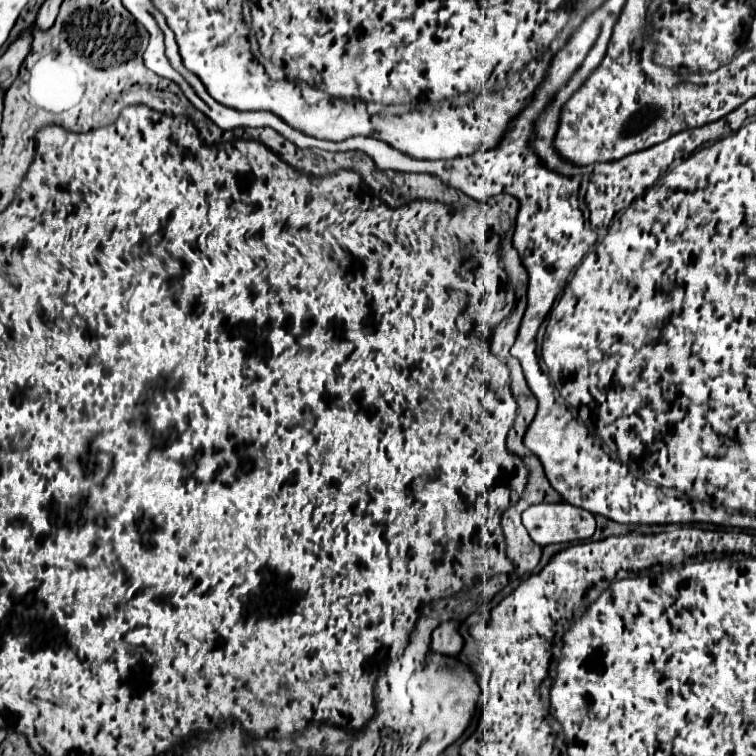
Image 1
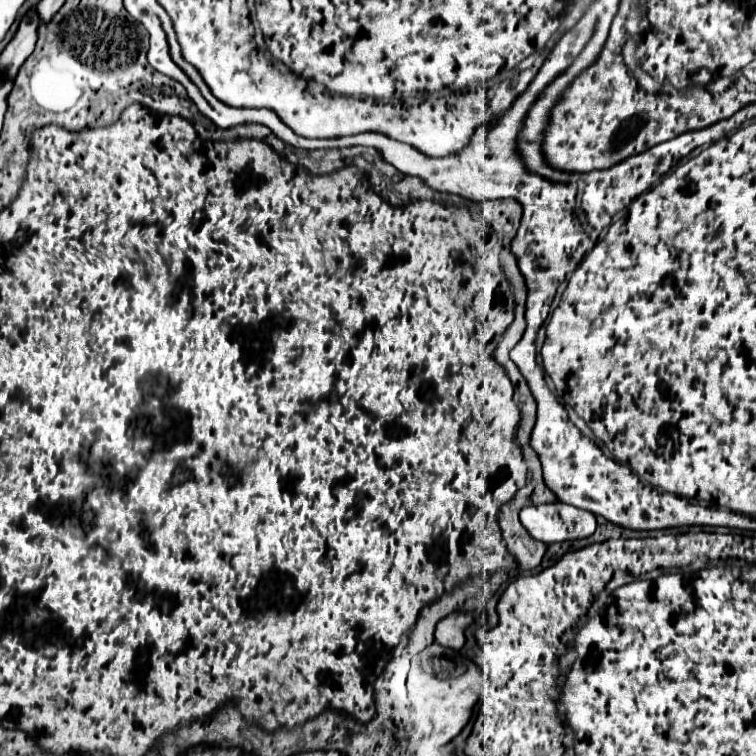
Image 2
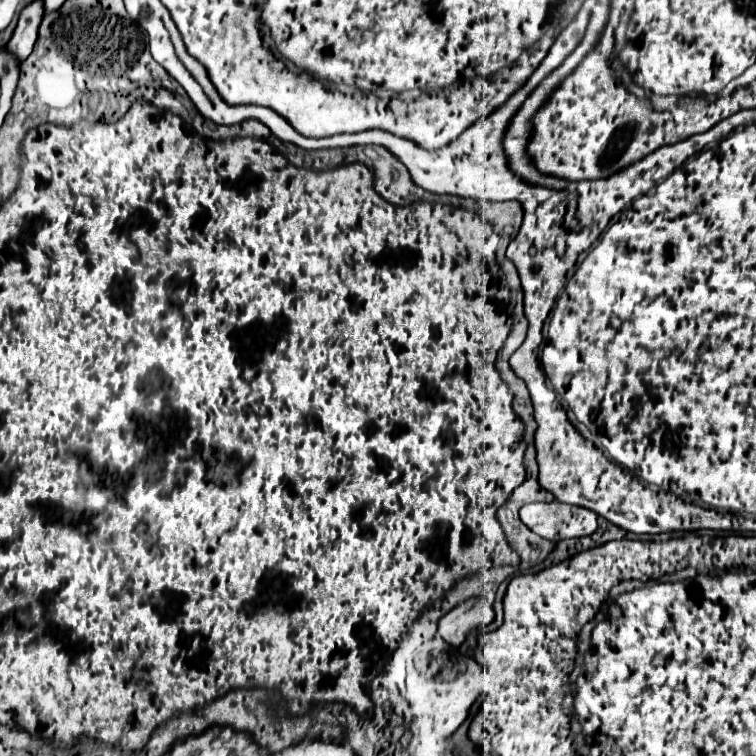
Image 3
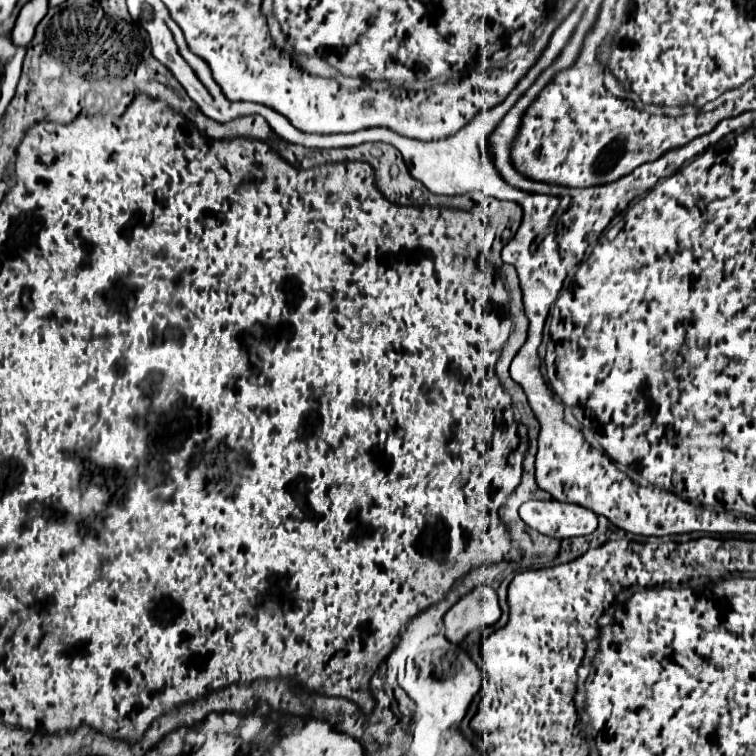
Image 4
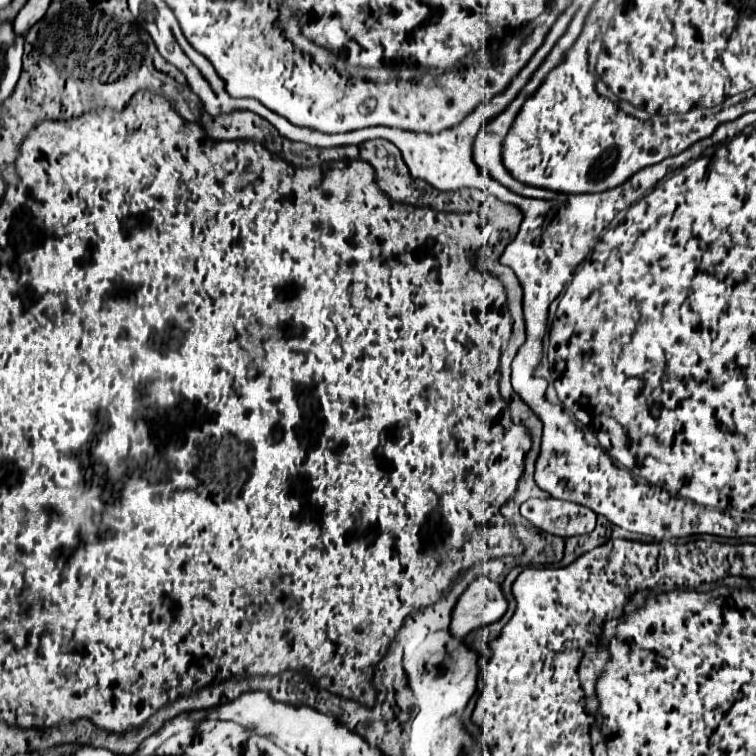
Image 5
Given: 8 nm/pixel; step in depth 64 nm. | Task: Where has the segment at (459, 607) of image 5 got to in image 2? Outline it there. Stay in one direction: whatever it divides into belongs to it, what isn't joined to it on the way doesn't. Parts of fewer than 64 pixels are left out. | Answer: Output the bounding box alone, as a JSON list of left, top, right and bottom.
[434,612,474,650]

